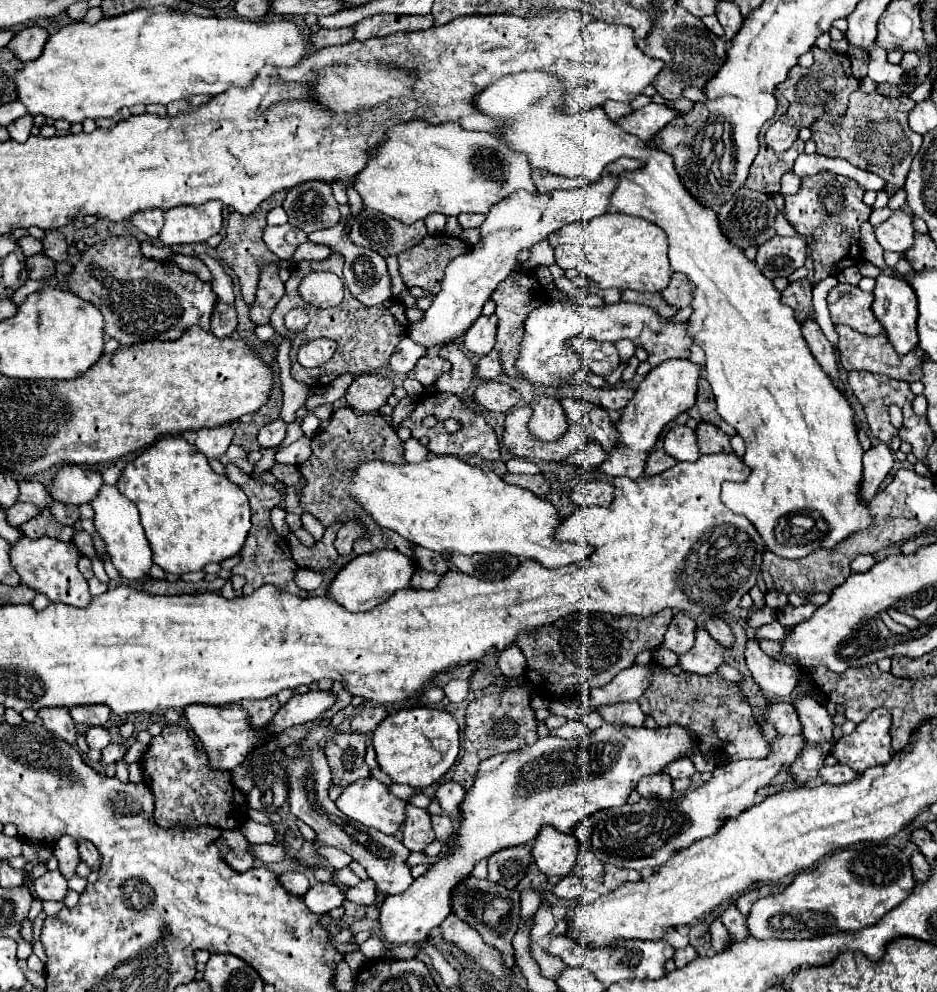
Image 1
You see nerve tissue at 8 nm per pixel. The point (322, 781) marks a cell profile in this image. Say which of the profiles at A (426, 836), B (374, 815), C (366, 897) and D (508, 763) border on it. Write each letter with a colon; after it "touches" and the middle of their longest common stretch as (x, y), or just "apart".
A: touches (404, 844)
B: touches (363, 823)
C: touches (374, 883)
D: touches (400, 892)

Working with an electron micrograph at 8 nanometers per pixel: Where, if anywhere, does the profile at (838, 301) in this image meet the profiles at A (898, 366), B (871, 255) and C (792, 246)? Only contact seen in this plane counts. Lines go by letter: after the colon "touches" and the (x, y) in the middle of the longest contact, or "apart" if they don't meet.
A: touches (858, 331)
B: apart
C: apart

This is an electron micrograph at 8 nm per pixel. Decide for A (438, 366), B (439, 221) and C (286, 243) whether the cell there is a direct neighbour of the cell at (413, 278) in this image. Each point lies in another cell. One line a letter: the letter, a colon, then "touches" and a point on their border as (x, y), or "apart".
A: apart
B: touches (437, 233)
C: apart

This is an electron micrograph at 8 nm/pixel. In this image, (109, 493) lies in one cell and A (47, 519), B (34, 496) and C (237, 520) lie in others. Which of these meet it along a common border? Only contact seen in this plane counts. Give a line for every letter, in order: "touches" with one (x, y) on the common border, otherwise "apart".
A: apart
B: apart
C: touches (139, 520)

